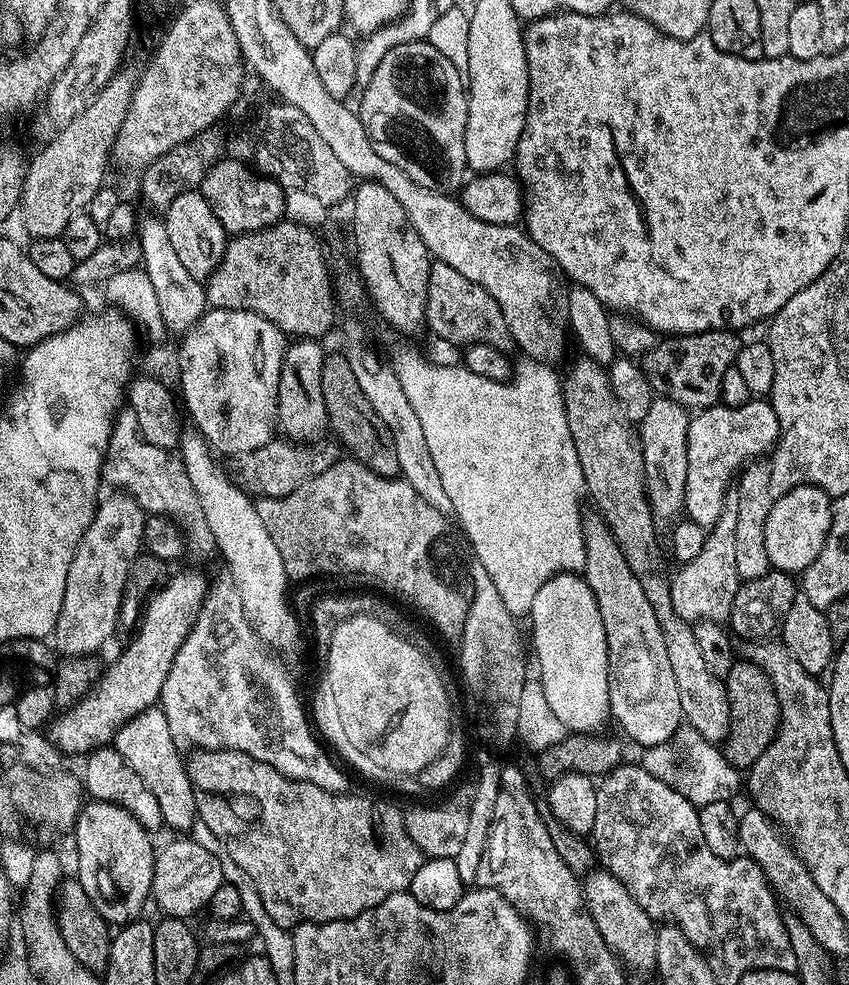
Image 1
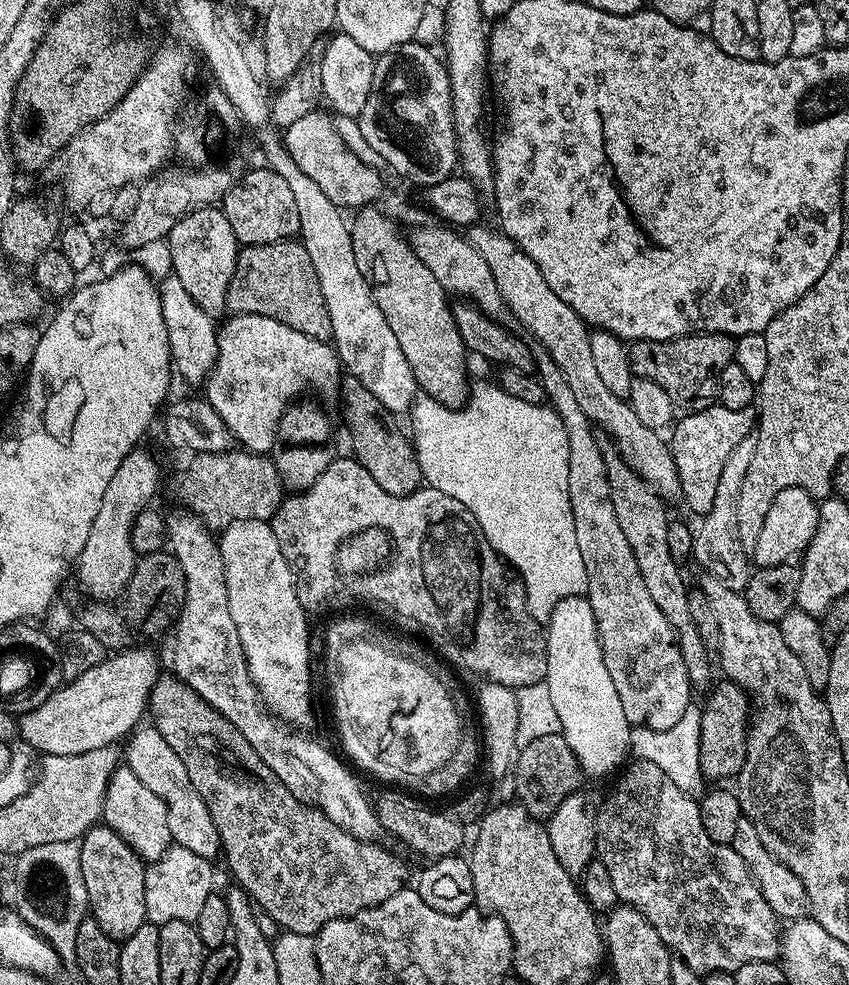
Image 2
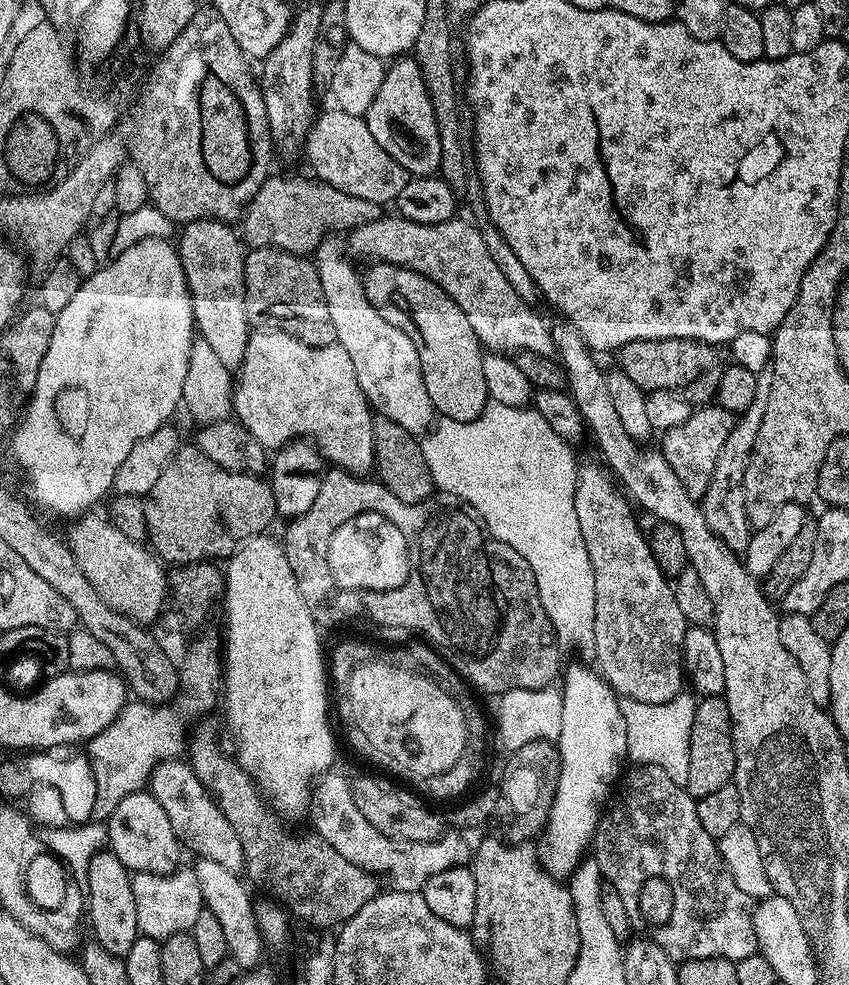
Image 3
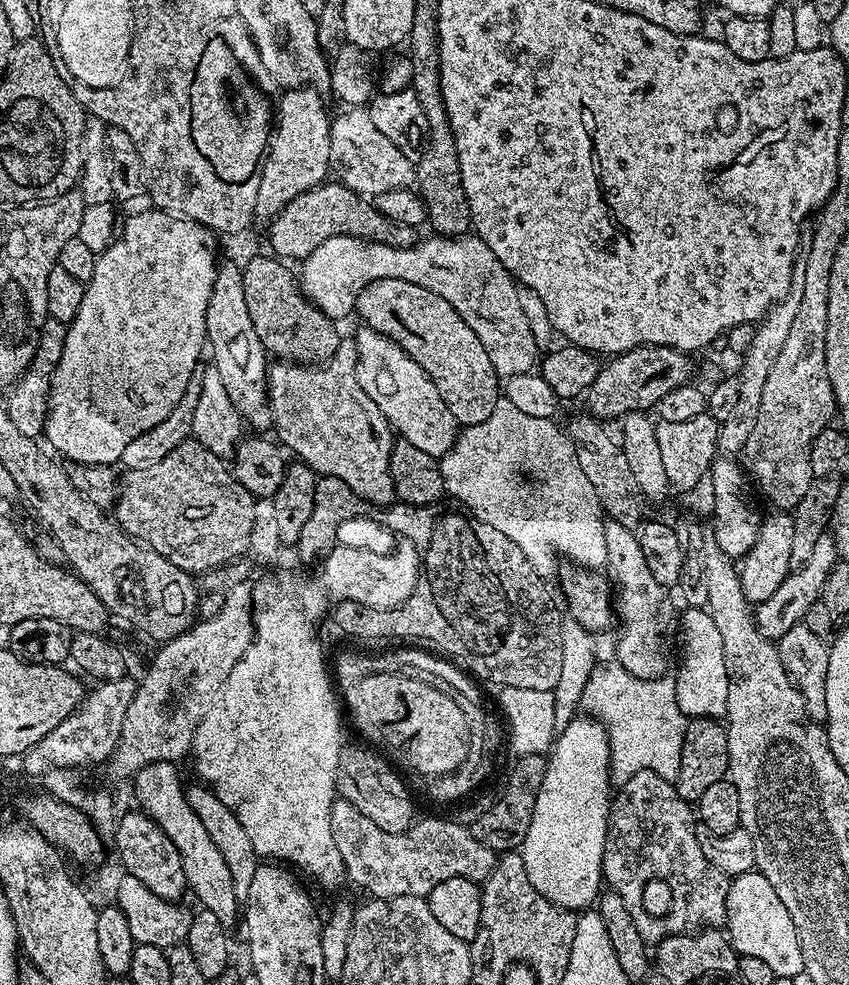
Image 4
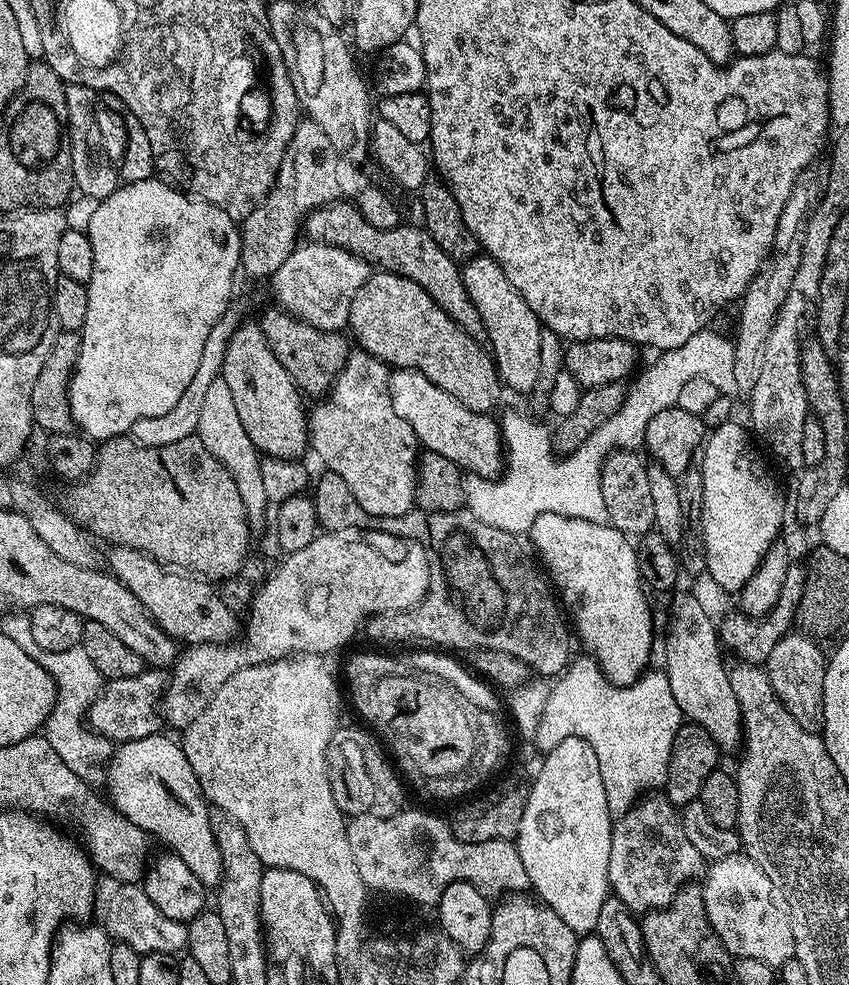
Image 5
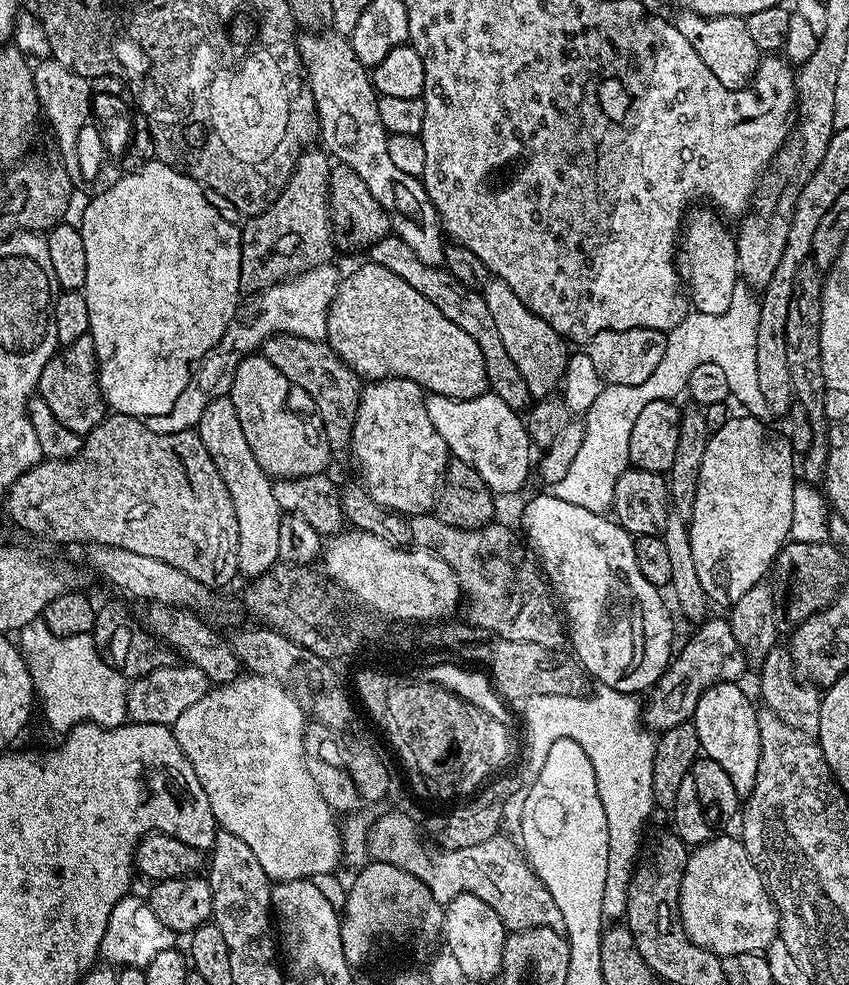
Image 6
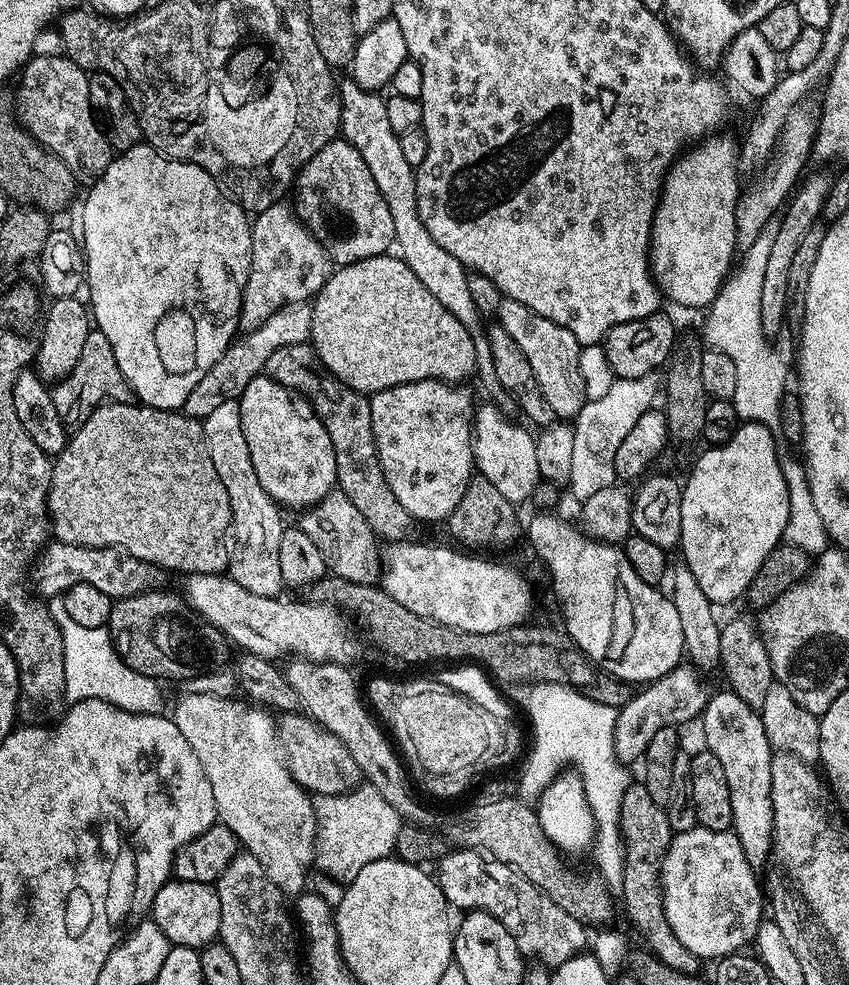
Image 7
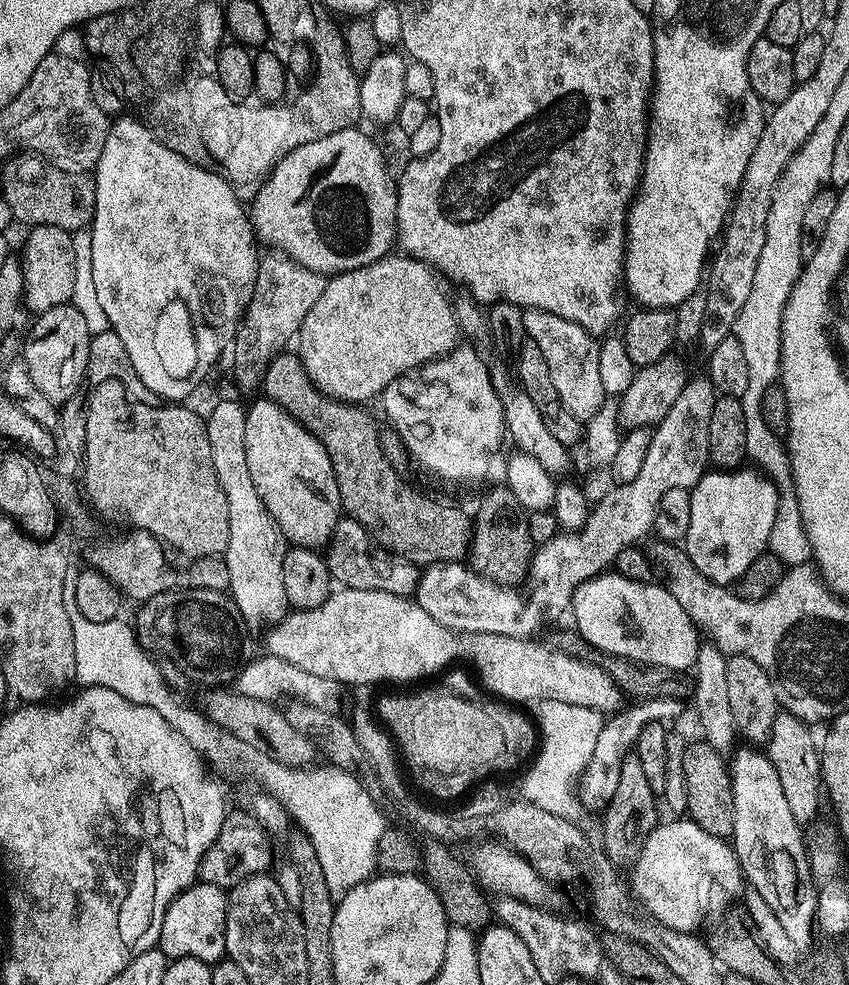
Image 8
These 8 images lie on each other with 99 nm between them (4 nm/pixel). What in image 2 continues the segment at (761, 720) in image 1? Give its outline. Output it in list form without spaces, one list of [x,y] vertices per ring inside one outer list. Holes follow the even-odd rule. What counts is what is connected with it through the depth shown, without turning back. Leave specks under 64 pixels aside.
[[[724,678],[721,681],[720,685],[717,683],[707,693],[708,701],[700,708],[700,764],[704,768],[705,777],[709,781],[716,780],[712,782],[728,782],[739,776],[746,762],[750,723],[748,693],[730,679]]]

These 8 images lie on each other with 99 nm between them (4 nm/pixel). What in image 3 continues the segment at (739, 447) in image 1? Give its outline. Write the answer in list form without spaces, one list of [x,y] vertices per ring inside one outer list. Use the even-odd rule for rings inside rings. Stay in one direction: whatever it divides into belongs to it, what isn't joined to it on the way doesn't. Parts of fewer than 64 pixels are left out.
[[[700,406],[692,411],[690,418],[682,422],[682,426],[674,426],[663,433],[662,451],[666,462],[670,462],[670,470],[678,474],[678,482],[686,486],[686,494],[690,498],[701,501],[706,494],[706,486],[710,486],[710,474],[714,474],[714,465],[718,463],[718,453],[726,438],[732,433],[736,424],[736,416],[719,406]]]

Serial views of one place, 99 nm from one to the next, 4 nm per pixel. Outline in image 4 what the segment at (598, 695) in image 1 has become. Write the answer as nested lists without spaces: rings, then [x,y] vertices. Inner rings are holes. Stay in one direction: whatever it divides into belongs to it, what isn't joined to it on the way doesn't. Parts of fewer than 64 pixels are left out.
[[[574,718],[568,725],[555,737],[554,747],[547,757],[548,769],[542,778],[539,790],[536,791],[536,801],[534,802],[534,814],[530,818],[530,830],[526,830],[524,847],[519,849],[522,862],[526,866],[526,878],[530,878],[530,886],[538,890],[550,902],[554,902],[559,908],[569,910],[584,910],[597,903],[598,897],[602,892],[602,877],[604,867],[602,858],[604,857],[604,847],[606,846],[606,830],[608,829],[608,810],[610,807],[610,746],[608,745],[608,734],[604,731],[604,725],[595,718]]]

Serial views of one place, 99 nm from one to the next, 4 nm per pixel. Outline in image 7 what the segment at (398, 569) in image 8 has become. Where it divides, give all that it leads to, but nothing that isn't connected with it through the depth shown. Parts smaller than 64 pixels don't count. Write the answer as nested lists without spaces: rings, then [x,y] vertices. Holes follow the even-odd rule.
[[[328,492],[317,504],[303,509],[299,516],[299,528],[310,537],[310,542],[314,542],[318,554],[322,554],[325,569],[331,575],[359,584],[376,584],[381,579],[382,548],[378,537],[343,492]]]

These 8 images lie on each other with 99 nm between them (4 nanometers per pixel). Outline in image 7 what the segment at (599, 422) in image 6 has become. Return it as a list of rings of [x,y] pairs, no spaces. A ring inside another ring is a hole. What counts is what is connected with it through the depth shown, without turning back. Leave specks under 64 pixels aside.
[[[753,251],[751,254],[753,256],[748,256],[745,258],[744,262],[739,263],[738,271],[725,283],[721,293],[716,297],[715,300],[712,301],[710,307],[707,309],[706,315],[708,317],[704,320],[704,340],[703,343],[707,345],[711,351],[721,352],[722,354],[726,354],[730,358],[730,362],[734,362],[734,370],[738,374],[738,387],[734,390],[734,398],[732,399],[732,404],[736,408],[736,415],[739,417],[741,421],[747,422],[749,424],[767,424],[769,426],[775,425],[780,418],[780,403],[782,402],[782,398],[784,397],[786,389],[789,387],[788,384],[788,356],[784,352],[779,352],[776,348],[771,348],[769,337],[765,336],[764,331],[762,330],[762,310],[760,307],[762,306],[762,278],[764,277],[764,267],[766,266],[766,255],[763,251],[756,252]],[[616,378],[610,390],[602,398],[588,400],[574,418],[574,466],[570,470],[570,489],[582,502],[598,490],[606,490],[617,483],[614,470],[614,456],[622,438],[630,434],[634,422],[642,418],[644,412],[653,407],[652,399],[657,399],[658,388],[651,379],[622,380]]]

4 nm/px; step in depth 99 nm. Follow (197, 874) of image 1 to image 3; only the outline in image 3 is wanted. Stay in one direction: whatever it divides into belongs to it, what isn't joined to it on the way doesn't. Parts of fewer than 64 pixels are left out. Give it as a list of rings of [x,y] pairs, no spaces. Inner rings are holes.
[[[181,867],[171,876],[134,872],[132,873],[132,885],[134,886],[134,910],[138,913],[138,930],[142,936],[149,936],[155,940],[161,941],[174,934],[191,932],[194,922],[198,919],[198,914],[205,907],[202,886],[198,886],[198,878],[191,867]]]

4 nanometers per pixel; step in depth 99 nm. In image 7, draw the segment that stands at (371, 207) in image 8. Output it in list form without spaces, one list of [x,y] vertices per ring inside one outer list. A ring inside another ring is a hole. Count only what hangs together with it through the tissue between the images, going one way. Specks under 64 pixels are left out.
[[[337,138],[322,146],[296,172],[295,184],[296,215],[314,234],[314,238],[318,238],[328,257],[337,265],[343,266],[362,262],[366,258],[383,256],[393,247],[394,222],[390,219],[386,198],[382,198],[382,190],[378,190],[374,174],[370,174],[370,168],[366,166],[366,162],[362,162],[362,154],[358,154],[358,150],[354,150],[354,146],[350,146],[347,140]]]

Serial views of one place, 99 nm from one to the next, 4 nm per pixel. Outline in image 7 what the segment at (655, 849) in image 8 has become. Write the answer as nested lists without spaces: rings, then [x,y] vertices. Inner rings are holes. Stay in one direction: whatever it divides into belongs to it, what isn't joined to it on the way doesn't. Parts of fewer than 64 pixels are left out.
[[[697,826],[672,837],[660,867],[666,922],[670,922],[670,930],[674,930],[678,942],[682,942],[682,946],[701,961],[712,962],[721,956],[729,956],[731,952],[747,949],[756,939],[760,921],[766,916],[766,896],[748,860],[751,860],[749,853],[744,851],[742,842],[731,830],[715,832]]]

